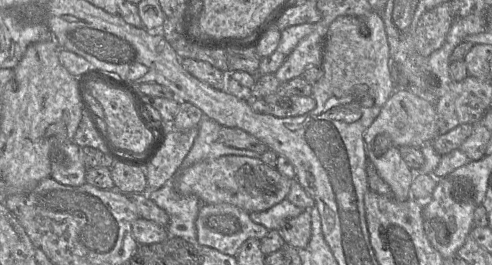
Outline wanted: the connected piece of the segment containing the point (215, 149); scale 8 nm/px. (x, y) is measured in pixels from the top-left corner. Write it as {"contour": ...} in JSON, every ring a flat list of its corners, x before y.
{"contour":[[203,114,203,118,198,125,198,136,179,166,178,173,197,162,213,160,226,155,247,156,260,159,260,154,254,151,232,148,221,143,219,141,221,127,219,123]]}

